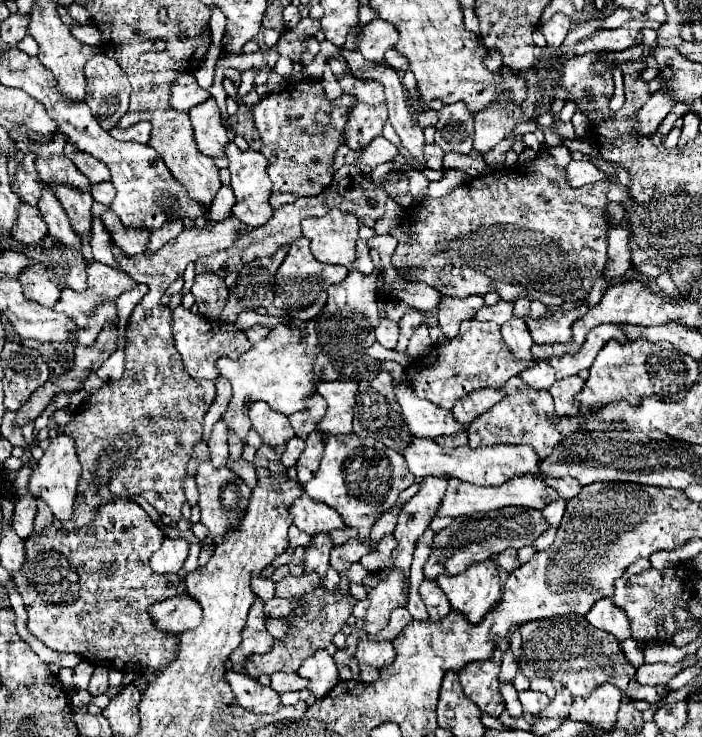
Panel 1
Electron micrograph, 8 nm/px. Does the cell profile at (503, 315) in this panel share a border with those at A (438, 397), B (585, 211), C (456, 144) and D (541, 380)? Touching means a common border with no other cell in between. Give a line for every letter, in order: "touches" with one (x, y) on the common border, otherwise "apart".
A: touches (486, 321)
B: touches (507, 300)
C: apart
D: apart

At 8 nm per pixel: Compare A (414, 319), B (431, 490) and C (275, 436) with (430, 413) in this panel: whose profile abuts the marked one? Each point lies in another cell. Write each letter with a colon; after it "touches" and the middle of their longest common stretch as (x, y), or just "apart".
A: apart
B: apart
C: apart

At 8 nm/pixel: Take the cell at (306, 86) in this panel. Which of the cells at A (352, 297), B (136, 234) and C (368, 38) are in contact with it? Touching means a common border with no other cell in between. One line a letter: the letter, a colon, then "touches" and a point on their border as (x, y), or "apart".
A: apart
B: apart
C: apart

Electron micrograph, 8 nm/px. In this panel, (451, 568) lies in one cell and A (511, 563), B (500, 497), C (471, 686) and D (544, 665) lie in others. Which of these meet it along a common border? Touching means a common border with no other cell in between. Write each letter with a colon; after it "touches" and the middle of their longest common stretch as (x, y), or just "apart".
A: touches (507, 548)
B: touches (498, 508)
C: apart
D: apart

